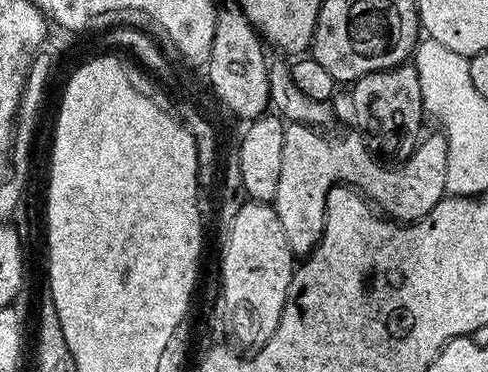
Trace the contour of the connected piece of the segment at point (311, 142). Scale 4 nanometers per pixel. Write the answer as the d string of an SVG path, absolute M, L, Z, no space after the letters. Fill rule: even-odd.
M287 122L285 128L284 165L280 165L280 185L272 206L280 217L280 225L284 225L284 237L288 237L288 245L295 256L309 255L320 241L326 224L326 198L332 188L341 183L353 185L371 204L403 224L415 223L447 196L448 145L445 134L427 134L408 158L394 166L376 157L361 134L321 135L318 132L321 130L309 123Z

